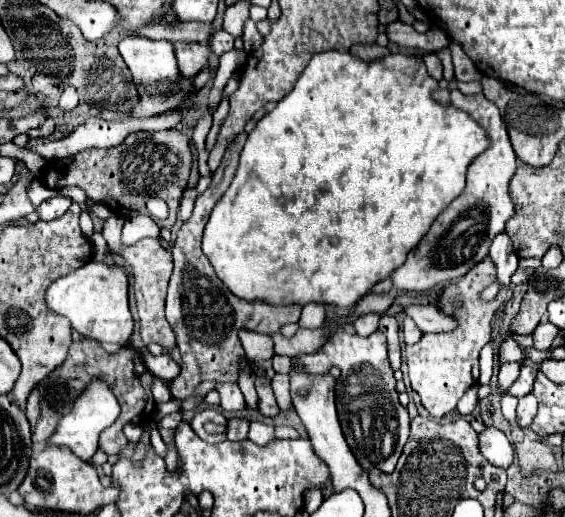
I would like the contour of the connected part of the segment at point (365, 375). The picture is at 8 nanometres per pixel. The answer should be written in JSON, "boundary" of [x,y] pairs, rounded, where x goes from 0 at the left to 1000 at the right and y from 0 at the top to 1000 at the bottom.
{"boundary":[[[619,627],[598,634],[563,681],[517,692],[517,704],[531,704],[538,720],[552,723],[577,720],[584,708],[602,712],[602,727],[595,731],[595,789],[612,855],[644,909],[665,901],[676,913],[690,917],[701,905],[712,863],[722,851],[726,809],[719,789],[704,778],[704,758],[697,754],[701,735],[697,716],[687,700],[683,650],[665,638],[662,646],[641,654]]]}

